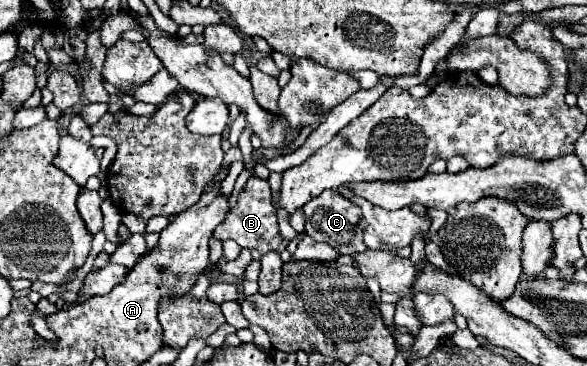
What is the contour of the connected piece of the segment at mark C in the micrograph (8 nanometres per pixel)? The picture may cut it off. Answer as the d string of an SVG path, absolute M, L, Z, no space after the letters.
M327 189L321 195L317 195L315 199L311 199L311 203L307 203L303 207L305 211L305 233L309 237L313 237L315 241L325 241L331 243L341 255L353 255L353 253L363 253L367 249L367 245L363 243L363 229L361 229L361 209L351 203L347 197L343 197L339 191Z

